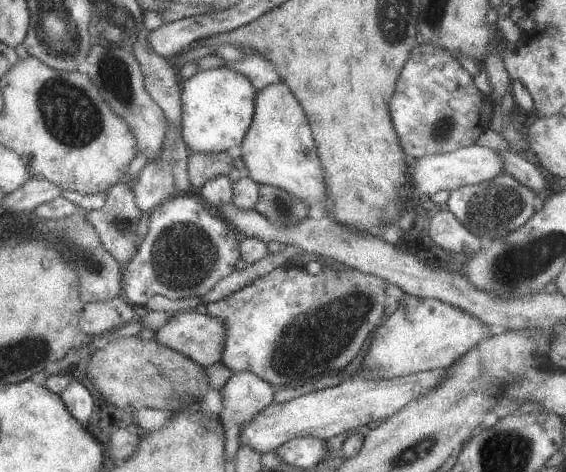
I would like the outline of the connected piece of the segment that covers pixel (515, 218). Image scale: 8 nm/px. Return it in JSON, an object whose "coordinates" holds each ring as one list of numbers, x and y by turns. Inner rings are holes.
{"coordinates":[[510,174,494,177,486,182,458,187,450,192,447,209,457,221,483,239,501,239,525,225,538,208,539,199,523,183]]}

